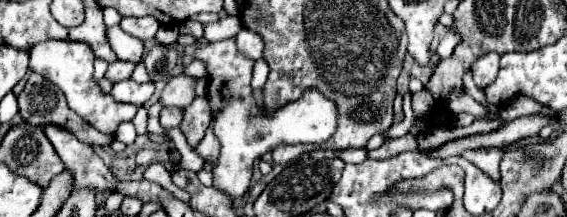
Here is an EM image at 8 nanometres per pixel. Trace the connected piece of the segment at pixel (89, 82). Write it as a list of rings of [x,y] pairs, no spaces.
[[[44,41],[32,47],[30,69],[52,81],[58,89],[62,89],[70,109],[74,109],[86,123],[106,135],[114,135],[120,123],[134,119],[138,107],[134,107],[132,103],[118,103],[112,99],[110,93],[104,93],[100,89],[100,85],[94,81],[94,57],[90,55],[88,59],[88,51],[90,47],[78,41]]]

